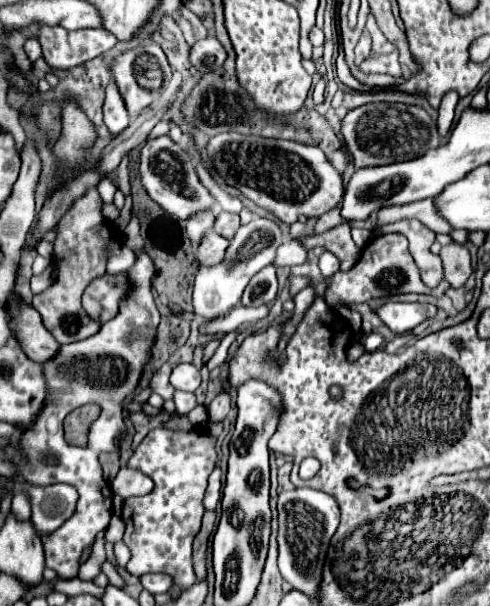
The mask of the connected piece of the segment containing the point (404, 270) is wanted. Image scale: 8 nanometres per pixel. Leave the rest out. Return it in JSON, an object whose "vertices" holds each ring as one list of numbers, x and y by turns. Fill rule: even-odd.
{"vertices":[[377,235,367,243,361,251,361,259,349,269,339,271,331,277,331,285,327,287,325,295,359,295,359,303,365,303,373,297,387,297,391,293,431,293,435,297,445,295,449,289,447,281,441,281,435,289,423,285,419,269,407,249,407,237,403,235]]}

